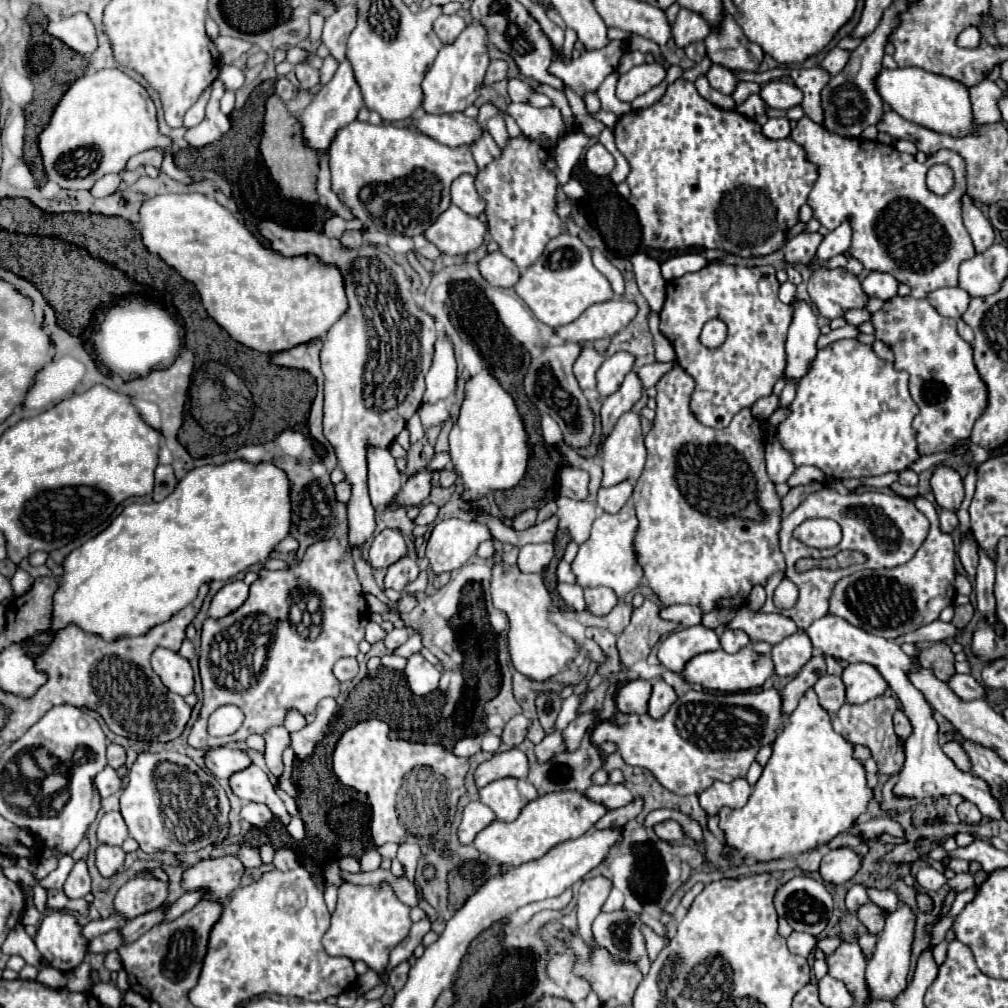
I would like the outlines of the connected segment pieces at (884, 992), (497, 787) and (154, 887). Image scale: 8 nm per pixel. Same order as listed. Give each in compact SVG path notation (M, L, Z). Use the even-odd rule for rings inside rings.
M899 902L897 910L885 916L885 926L877 934L877 946L867 964L867 986L871 990L873 1000L891 1000L907 988L905 978L907 978L909 962L911 962L911 944L915 936L915 924L917 924L917 918L911 906L907 906L905 902Z
M501 778L479 790L479 800L487 804L501 822L513 822L523 806L535 798L535 786L517 778Z
M131 878L119 888L113 900L113 914L133 920L139 914L157 910L167 900L167 884L155 878Z

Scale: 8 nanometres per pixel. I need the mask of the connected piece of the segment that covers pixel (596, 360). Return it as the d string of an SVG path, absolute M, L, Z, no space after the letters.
M583 348L581 356L577 358L577 362L575 362L575 366L573 366L573 372L575 372L575 376L577 376L577 380L579 380L579 386L581 386L583 390L597 386L595 372L597 372L599 366L603 364L603 360L605 360L605 358L603 358L597 350L593 350L593 348Z

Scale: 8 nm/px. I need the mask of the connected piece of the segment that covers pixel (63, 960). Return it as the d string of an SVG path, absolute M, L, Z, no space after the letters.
M49 914L43 922L41 928L35 936L35 946L39 950L39 954L43 956L45 964L51 968L57 968L61 972L71 972L73 968L77 968L83 958L85 958L85 944L87 940L81 936L81 926L77 924L77 920L71 914Z

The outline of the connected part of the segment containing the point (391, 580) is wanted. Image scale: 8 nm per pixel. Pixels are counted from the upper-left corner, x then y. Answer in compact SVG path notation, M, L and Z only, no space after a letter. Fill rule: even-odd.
M403 556L403 560L397 560L395 564L391 564L391 568L387 568L387 576L385 576L385 588L393 588L397 592L401 592L409 582L413 582L419 574L419 566L411 556Z

